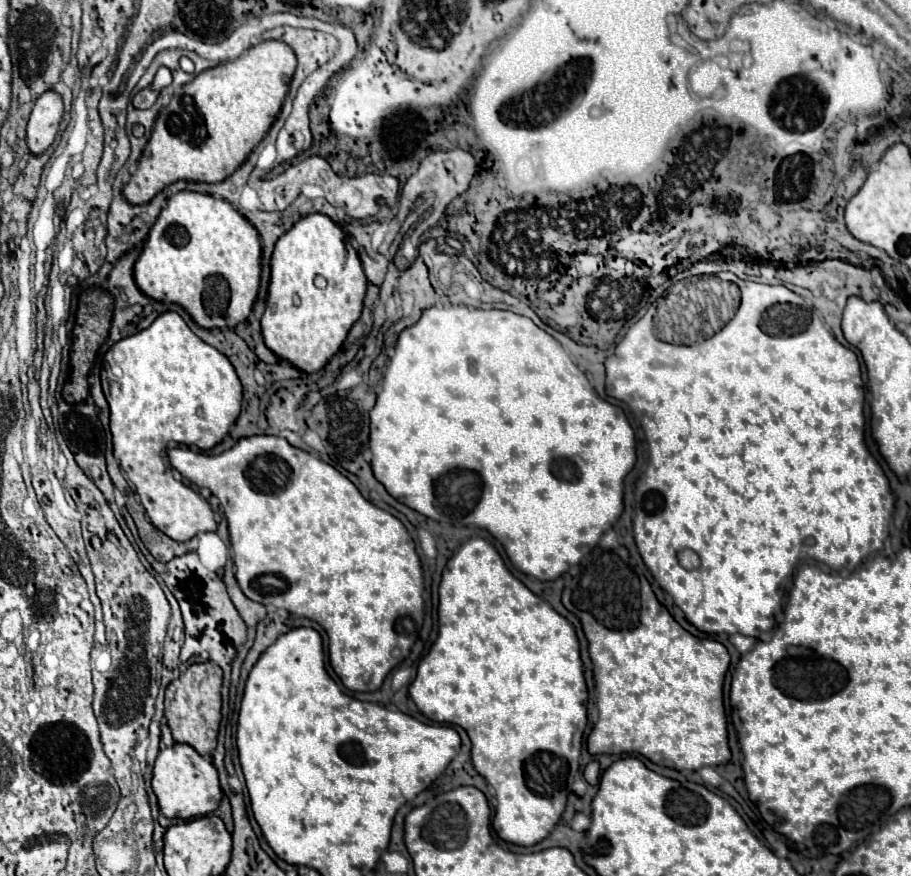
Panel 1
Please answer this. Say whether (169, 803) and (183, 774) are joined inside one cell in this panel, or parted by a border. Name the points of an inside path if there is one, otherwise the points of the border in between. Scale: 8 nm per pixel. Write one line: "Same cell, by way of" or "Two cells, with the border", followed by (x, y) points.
Same cell, by way of (180, 791)

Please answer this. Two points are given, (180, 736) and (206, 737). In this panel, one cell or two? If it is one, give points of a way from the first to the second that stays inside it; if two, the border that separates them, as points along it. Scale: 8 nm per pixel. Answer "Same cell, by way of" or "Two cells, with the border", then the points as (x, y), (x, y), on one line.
Same cell, by way of (193, 738)

